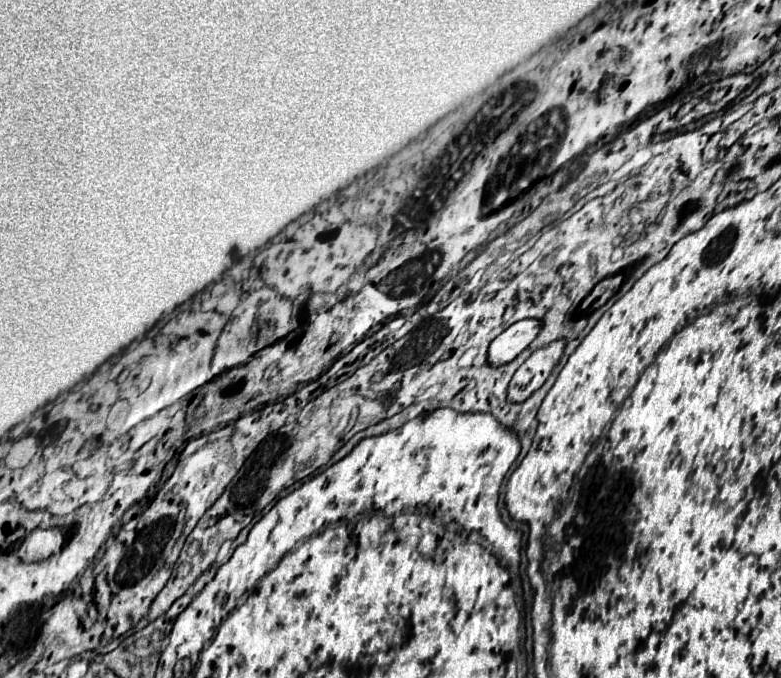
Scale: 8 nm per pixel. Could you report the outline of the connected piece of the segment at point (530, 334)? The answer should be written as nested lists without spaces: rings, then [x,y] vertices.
[[[523,319],[505,329],[499,337],[495,337],[487,349],[487,363],[491,367],[501,367],[513,361],[541,331],[541,321]]]

